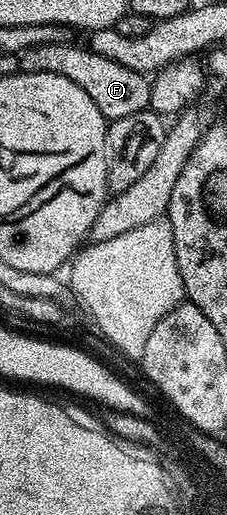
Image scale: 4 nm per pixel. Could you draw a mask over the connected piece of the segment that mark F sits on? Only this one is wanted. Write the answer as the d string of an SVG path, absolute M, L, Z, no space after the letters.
M36 44L20 56L21 73L52 72L72 80L72 84L80 84L80 88L92 96L92 104L100 108L107 120L132 116L132 112L140 112L149 107L151 79L147 75L132 72L132 68L124 68L124 64L116 64L116 60L108 60L105 56L96 56L96 52L85 45L78 45Z

